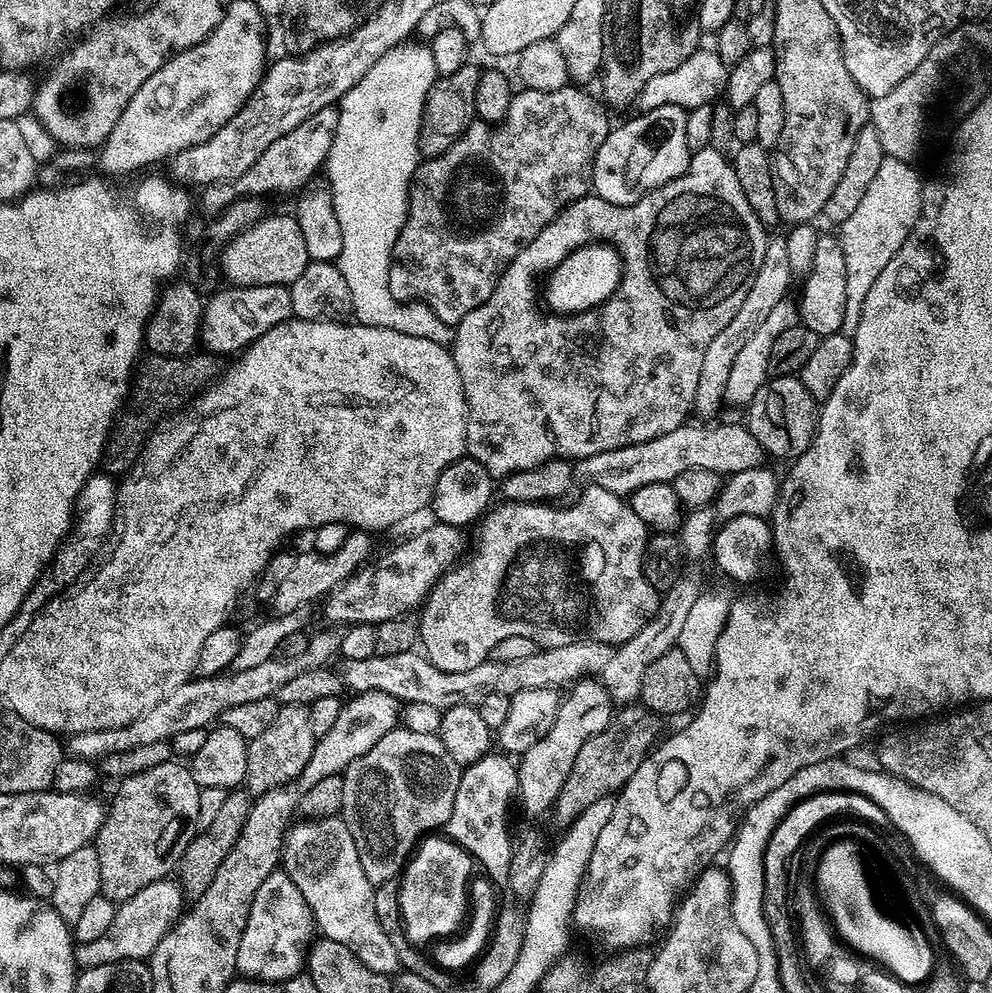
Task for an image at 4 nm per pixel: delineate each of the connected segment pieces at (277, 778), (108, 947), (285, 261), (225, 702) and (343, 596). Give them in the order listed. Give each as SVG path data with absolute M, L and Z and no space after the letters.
M281 704L274 722L270 722L270 727L262 730L258 738L248 741L247 791L257 798L271 788L296 780L298 774L306 770L306 762L310 762L310 754L314 754L317 739L314 730L310 730L308 705Z
M165 878L150 882L133 900L123 901L114 914L110 929L99 940L90 943L79 943L74 950L79 967L93 968L96 965L113 964L116 961L145 961L157 948L158 942L186 911L186 893L176 878Z
M268 214L263 220L238 233L225 245L218 257L218 264L224 267L225 281L245 288L246 286L270 286L282 284L290 286L306 270L308 265L306 241L302 239L302 230L295 215L273 216Z
M325 628L310 636L306 650L297 655L279 658L272 657L261 665L252 666L249 670L233 671L219 676L198 676L178 687L173 694L167 695L153 710L128 723L124 727L112 727L110 730L75 732L66 742L67 753L75 759L96 762L114 753L124 753L138 746L153 745L158 741L171 741L183 731L209 727L214 718L223 717L226 710L234 706L245 705L271 699L278 689L291 678L307 672L307 670L327 667L333 656L339 653L341 635L332 628Z
M432 522L429 528L402 541L385 556L377 555L371 563L328 594L322 604L324 616L329 620L327 623L332 626L375 626L383 620L411 613L411 608L415 609L441 576L457 563L460 532L457 525Z

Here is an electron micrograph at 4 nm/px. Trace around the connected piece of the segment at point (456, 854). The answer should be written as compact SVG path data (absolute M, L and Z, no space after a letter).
M430 834L417 845L413 856L405 865L401 875L400 892L396 898L397 911L401 918L402 932L414 944L426 944L436 938L442 940L455 935L461 923L465 923L468 916L470 902L469 883L471 881L474 861L464 848L458 846L453 840L442 834Z

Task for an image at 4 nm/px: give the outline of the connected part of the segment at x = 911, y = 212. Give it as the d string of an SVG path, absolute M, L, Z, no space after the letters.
M885 156L882 166L878 166L878 174L874 174L866 195L862 197L862 203L844 224L839 225L838 235L846 262L846 318L842 318L840 327L845 336L852 337L858 330L862 302L866 302L866 294L870 294L870 286L874 286L890 258L902 250L920 217L925 181L920 180L912 167L907 160Z

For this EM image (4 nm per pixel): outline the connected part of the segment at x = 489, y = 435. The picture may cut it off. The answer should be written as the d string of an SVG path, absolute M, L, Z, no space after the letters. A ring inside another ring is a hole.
M710 147L697 148L691 153L688 169L681 176L666 182L661 188L653 188L633 204L618 206L614 202L606 202L602 197L589 194L567 204L527 246L508 263L508 268L496 283L496 289L460 324L455 325L450 351L454 358L454 366L458 366L458 378L462 378L462 390L468 403L468 425L466 426L467 455L476 460L489 476L503 478L518 470L530 470L542 462L553 458L563 458L569 462L584 460L590 454L602 454L602 450L618 450L622 446L630 446L638 442L650 442L650 438L658 438L662 434L670 434L670 430L681 428L690 416L692 398L698 388L698 370L702 370L702 358L706 354L706 346L714 342L714 334L734 318L738 306L742 306L742 298L746 298L746 290L750 290L752 276L756 272L758 261L762 258L769 237L764 236L765 225L750 210L750 202L746 202L746 194L742 194L742 186L738 186L738 178L725 153ZM603 242L612 245L620 255L620 285L605 304L599 308L591 308L589 312L578 312L567 317L568 324L580 332L572 332L567 336L564 332L556 332L563 326L565 317L560 314L549 314L536 309L536 300L532 297L532 279L536 272L547 274L562 262L574 249L584 244Z

